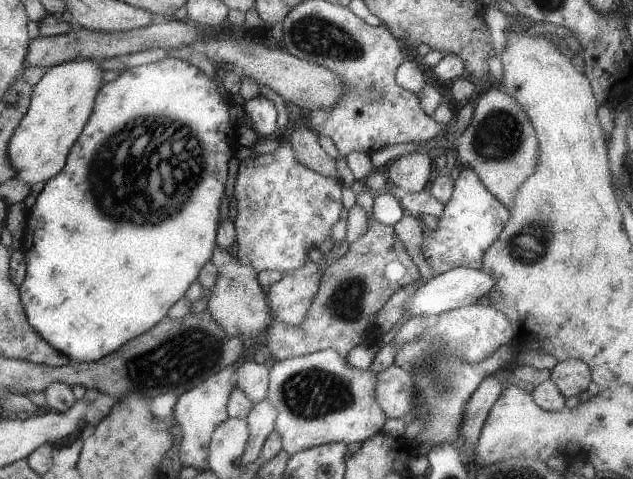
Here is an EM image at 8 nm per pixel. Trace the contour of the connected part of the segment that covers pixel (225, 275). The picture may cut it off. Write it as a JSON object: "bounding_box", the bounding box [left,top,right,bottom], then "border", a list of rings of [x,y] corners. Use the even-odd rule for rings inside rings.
{"bounding_box":[207,246,273,339],"border":[[[215,246],[210,260],[217,266],[218,276],[214,286],[208,291],[210,300],[207,310],[230,337],[241,335],[248,339],[250,336],[265,334],[273,318],[270,316],[265,290],[258,280],[258,272],[219,246]]]}

